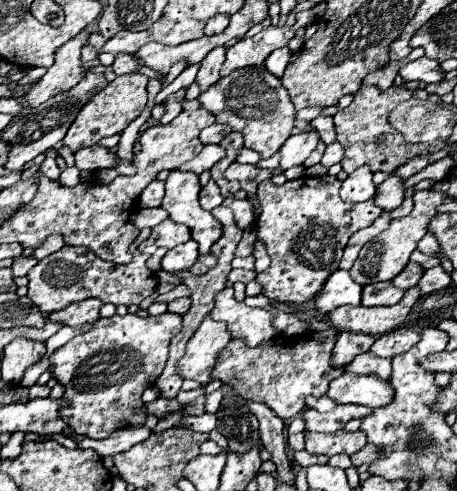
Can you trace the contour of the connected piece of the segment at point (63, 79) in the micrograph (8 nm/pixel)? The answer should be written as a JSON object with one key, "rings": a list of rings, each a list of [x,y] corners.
{"rings":[[[84,30],[84,32],[80,32],[80,36],[74,36],[72,40],[68,40],[68,44],[62,44],[56,50],[54,66],[48,68],[48,72],[36,84],[32,84],[26,92],[26,100],[30,106],[40,106],[50,96],[56,96],[58,92],[70,90],[88,72],[110,74],[110,68],[106,70],[104,66],[84,66],[82,64],[80,52],[88,44],[88,36],[90,34]]]}

